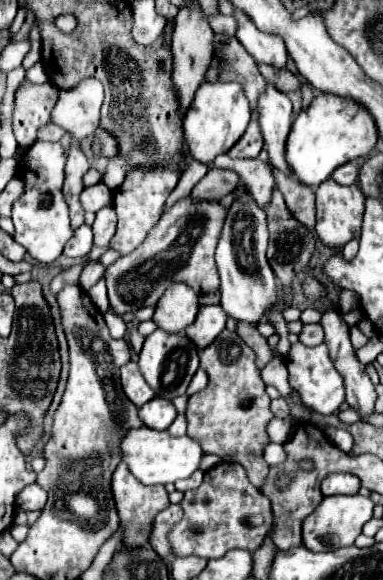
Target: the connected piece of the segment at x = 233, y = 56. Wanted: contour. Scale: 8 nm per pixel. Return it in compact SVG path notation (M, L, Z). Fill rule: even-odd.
M216 34L216 54L224 58L220 80L234 80L242 84L250 108L254 112L254 108L258 108L258 96L266 90L266 80L258 72L254 58L236 38L228 38L224 34Z

